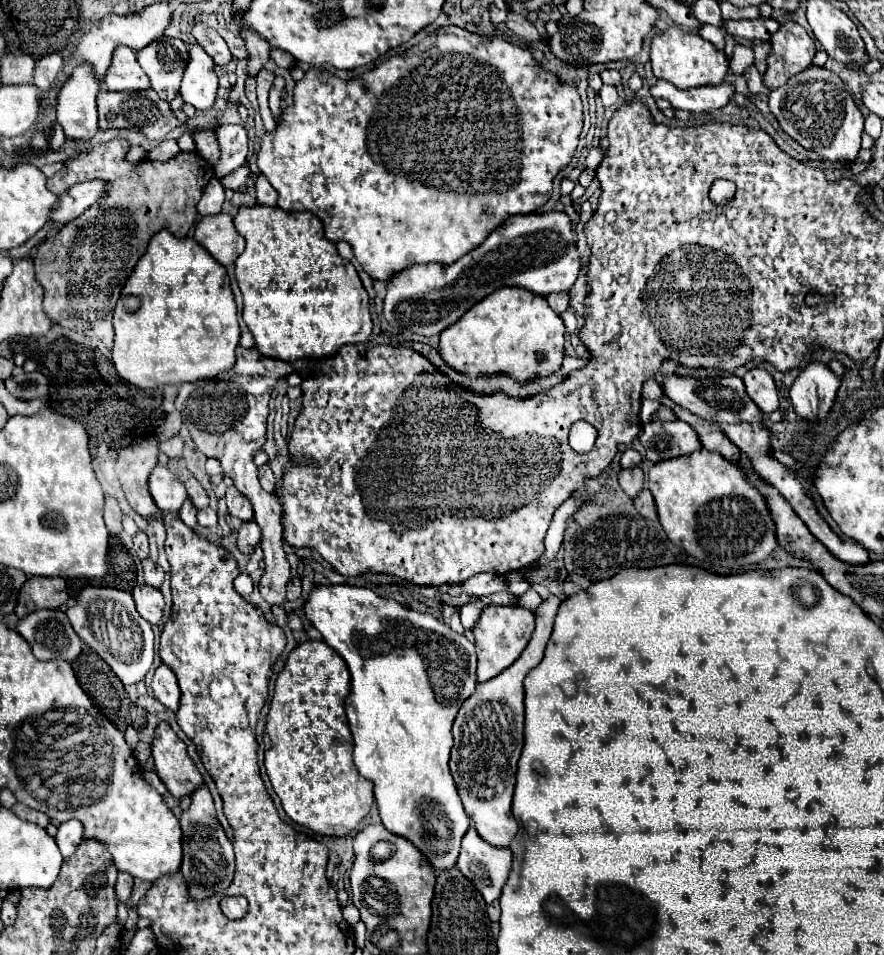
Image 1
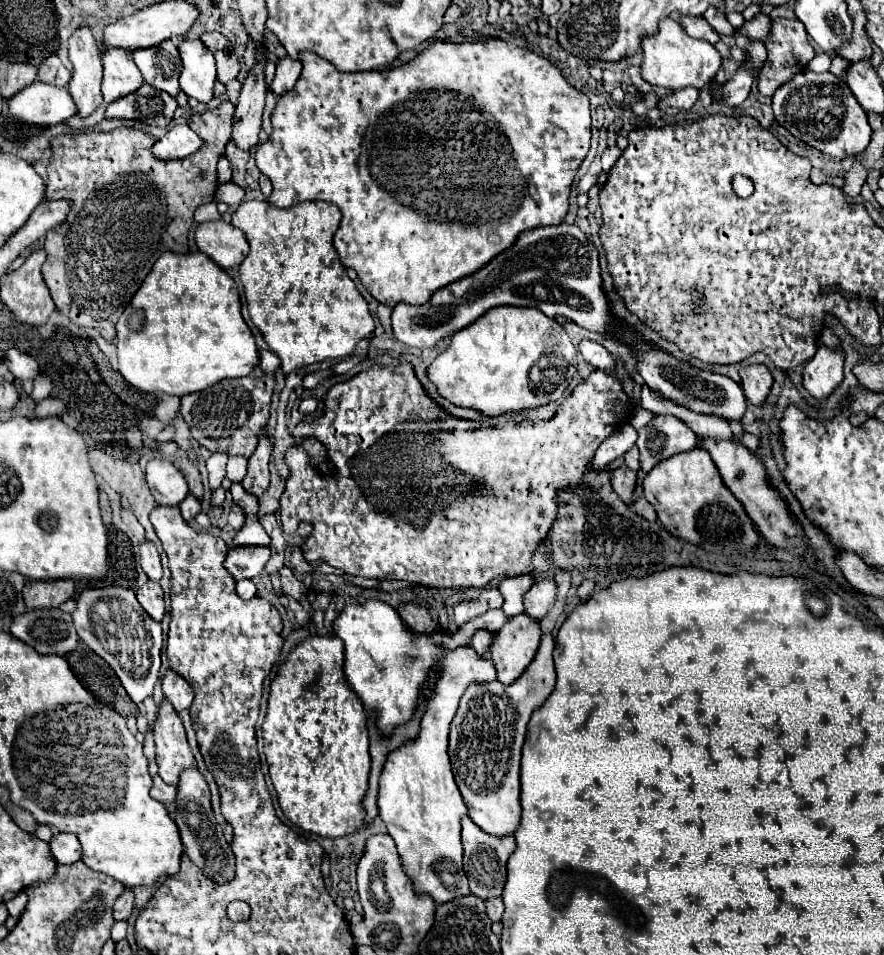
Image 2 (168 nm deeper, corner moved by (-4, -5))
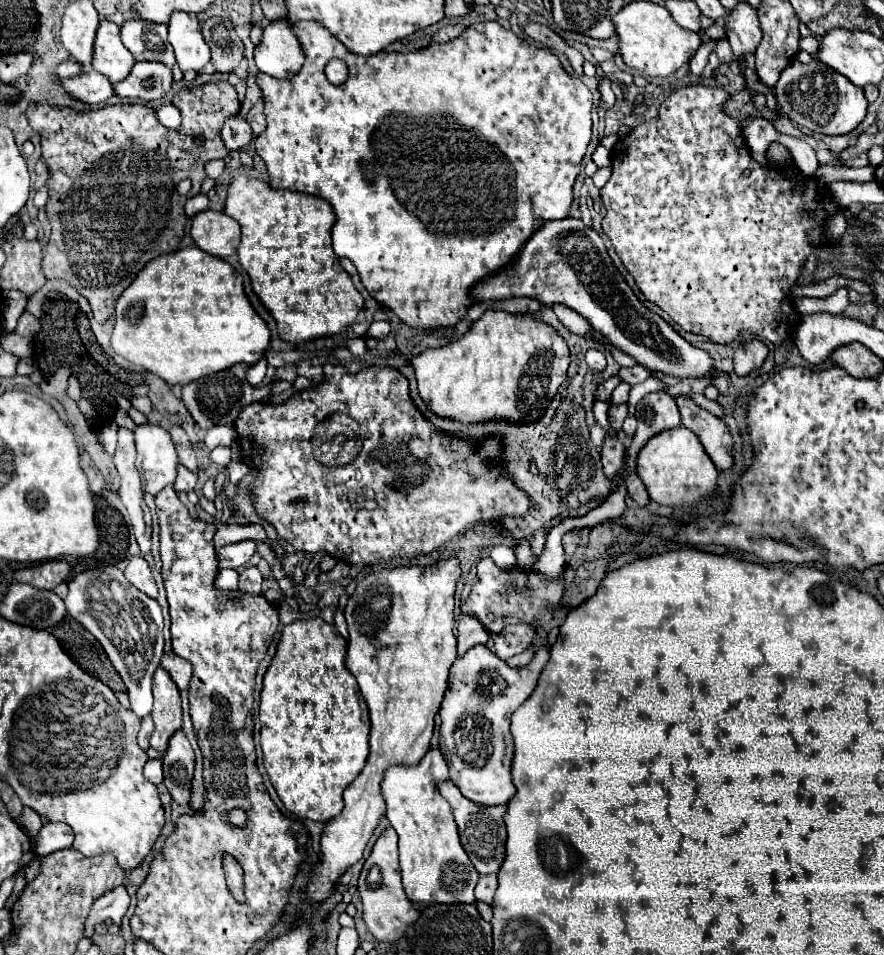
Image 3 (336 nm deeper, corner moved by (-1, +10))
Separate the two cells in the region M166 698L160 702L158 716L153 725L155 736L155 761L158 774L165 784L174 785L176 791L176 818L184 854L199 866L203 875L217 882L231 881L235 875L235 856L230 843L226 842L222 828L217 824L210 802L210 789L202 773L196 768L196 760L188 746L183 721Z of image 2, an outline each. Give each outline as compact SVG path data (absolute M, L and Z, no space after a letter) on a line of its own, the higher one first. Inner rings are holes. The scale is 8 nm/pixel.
M164 697L153 725L157 776L160 776L165 784L175 787L182 770L196 767L196 760L188 746L187 732L178 713L172 703Z
M196 767L185 768L177 781L176 818L184 854L199 866L203 875L217 882L231 881L235 875L235 856L226 842L222 828L217 824L210 802L210 789Z

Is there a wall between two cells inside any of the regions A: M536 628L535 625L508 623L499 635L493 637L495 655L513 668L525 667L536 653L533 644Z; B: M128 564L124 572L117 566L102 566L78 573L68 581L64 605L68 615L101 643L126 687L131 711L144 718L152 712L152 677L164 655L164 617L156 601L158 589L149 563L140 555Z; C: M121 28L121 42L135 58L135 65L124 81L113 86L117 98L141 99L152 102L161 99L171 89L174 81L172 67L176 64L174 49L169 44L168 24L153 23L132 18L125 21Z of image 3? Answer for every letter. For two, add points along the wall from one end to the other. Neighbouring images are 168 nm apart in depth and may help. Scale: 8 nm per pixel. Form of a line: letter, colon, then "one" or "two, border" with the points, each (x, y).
A: two, border (532, 644), (529, 644), (523, 650), (509, 656), (505, 660)
B: two, border (124, 572), (124, 577), (130, 583), (146, 595), (155, 598)
C: two, border (135, 62), (149, 60), (166, 64), (171, 68)

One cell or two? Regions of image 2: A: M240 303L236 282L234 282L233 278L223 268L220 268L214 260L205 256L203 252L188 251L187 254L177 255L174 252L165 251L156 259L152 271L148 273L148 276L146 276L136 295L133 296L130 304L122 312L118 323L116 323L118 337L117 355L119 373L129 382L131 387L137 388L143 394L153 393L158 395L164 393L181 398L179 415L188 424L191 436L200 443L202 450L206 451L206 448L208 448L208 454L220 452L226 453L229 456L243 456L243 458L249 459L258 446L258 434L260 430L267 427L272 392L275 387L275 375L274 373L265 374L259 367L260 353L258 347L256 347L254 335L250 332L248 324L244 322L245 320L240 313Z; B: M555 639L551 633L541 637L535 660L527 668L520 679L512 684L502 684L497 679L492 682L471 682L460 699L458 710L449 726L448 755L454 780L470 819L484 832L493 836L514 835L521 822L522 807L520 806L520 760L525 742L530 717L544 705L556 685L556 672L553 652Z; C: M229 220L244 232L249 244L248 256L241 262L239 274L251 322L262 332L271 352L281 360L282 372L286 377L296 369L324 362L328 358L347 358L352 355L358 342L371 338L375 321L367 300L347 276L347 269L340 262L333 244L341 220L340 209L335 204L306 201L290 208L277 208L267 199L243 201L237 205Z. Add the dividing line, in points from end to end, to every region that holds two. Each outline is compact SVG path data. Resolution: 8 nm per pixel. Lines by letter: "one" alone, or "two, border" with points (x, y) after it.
A: two, border (258, 366), (256, 365), (245, 376), (224, 378), (207, 388), (188, 393), (181, 399)
B: one
C: one

